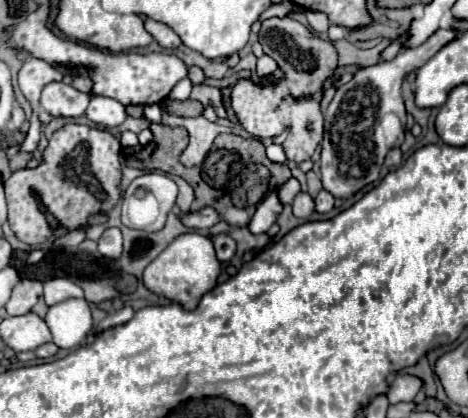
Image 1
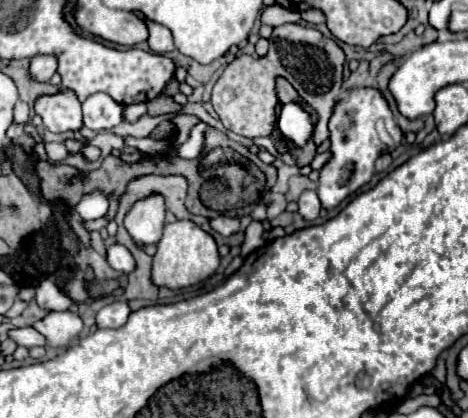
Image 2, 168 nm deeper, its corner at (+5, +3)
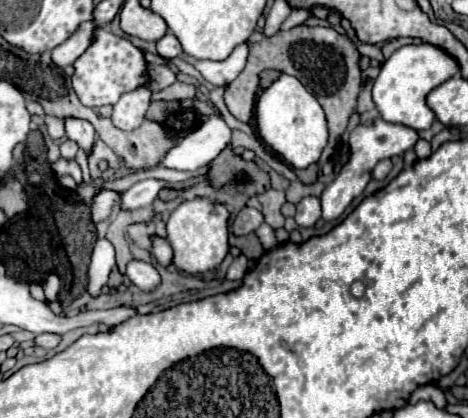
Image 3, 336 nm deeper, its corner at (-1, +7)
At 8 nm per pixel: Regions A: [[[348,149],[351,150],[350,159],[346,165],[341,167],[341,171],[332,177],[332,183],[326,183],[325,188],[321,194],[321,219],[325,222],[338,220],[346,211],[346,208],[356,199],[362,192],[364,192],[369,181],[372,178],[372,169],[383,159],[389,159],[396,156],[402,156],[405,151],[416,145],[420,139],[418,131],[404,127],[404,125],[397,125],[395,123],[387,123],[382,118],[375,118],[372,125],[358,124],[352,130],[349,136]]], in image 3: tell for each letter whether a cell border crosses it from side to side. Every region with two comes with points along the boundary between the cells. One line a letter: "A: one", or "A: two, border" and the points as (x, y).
A: one

